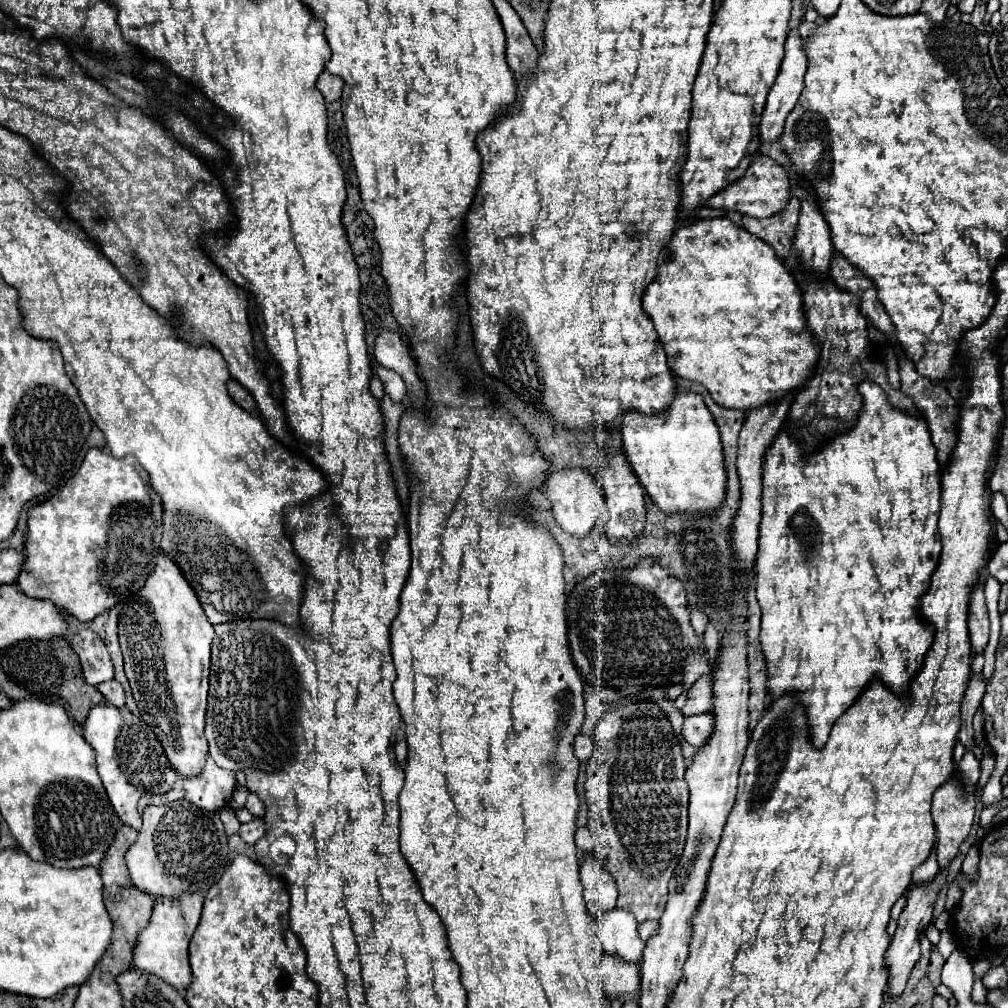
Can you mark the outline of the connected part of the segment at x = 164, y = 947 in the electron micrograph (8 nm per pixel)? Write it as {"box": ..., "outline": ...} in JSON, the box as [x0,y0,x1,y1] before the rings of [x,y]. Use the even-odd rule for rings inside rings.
{"box":[134,894,204,992],"outline":[[[182,894],[182,898],[156,898],[150,922],[138,934],[134,946],[134,966],[162,978],[176,990],[184,992],[192,982],[192,970],[188,962],[188,944],[200,922],[204,894]]]}

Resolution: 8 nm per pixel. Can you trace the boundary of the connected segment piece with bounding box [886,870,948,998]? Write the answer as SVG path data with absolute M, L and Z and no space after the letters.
M940 870L936 880L932 884L922 884L922 886L914 886L910 896L908 896L908 904L904 908L904 912L898 918L898 930L890 942L890 948L886 950L886 970L888 970L888 986L886 986L886 994L892 998L898 998L902 994L902 990L906 988L908 976L916 964L916 960L920 958L920 944L918 944L918 936L926 930L926 926L932 920L932 906L934 900L938 896L938 890L942 888L944 880L946 880L946 872L948 870Z

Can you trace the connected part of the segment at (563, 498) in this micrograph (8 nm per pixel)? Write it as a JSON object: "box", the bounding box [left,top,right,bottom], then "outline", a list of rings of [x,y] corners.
{"box":[544,468,606,538],"outline":[[[564,468],[560,472],[554,472],[548,476],[544,492],[548,500],[552,502],[552,512],[556,522],[568,532],[578,538],[586,536],[594,524],[598,522],[600,514],[606,512],[606,502],[604,502],[604,490],[596,482],[596,478],[584,470],[584,468]]]}

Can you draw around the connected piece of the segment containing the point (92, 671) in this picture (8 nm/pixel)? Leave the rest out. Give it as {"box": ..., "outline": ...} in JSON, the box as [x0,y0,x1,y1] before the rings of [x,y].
{"box":[72,630,114,686],"outline":[[[80,630],[72,638],[72,648],[80,658],[86,684],[98,686],[100,682],[114,678],[114,666],[104,642],[92,630]]]}

